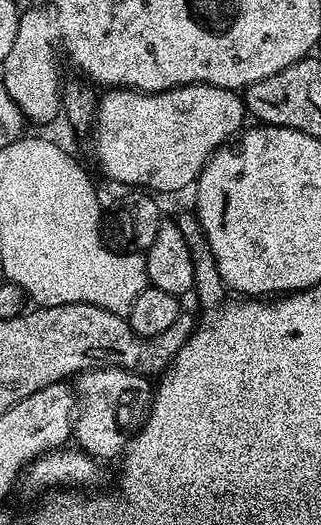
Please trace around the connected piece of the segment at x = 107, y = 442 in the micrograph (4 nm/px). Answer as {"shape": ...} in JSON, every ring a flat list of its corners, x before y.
{"shape":[[113,366,103,370,86,370,73,379,74,393,78,395,78,409,74,415,73,441,77,449,95,460,117,459,129,446,132,435,142,425,152,401,152,382,149,377,135,374,132,370,121,370]]}

